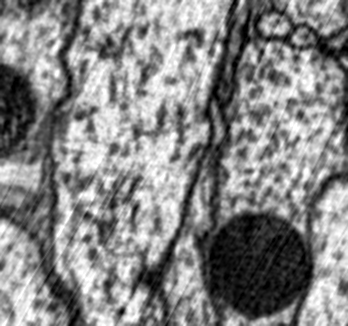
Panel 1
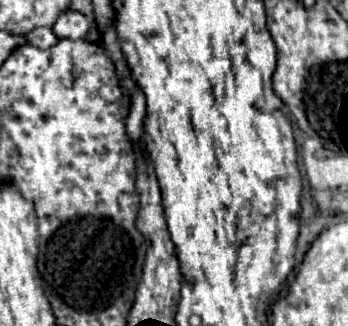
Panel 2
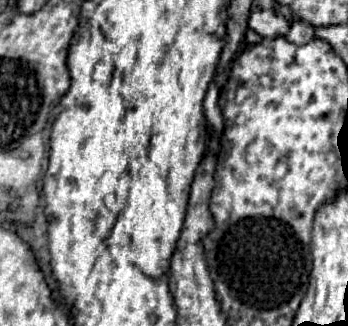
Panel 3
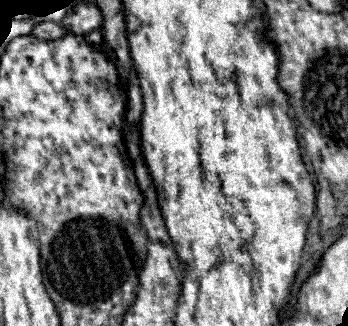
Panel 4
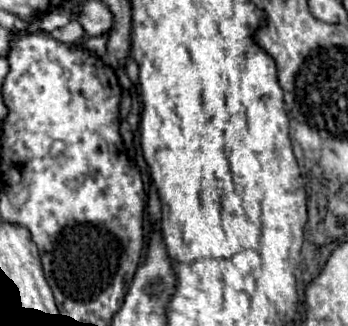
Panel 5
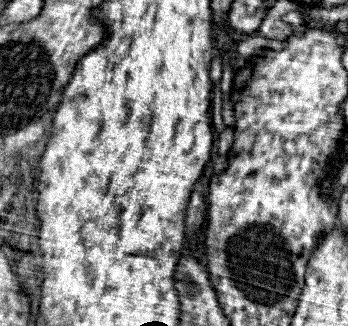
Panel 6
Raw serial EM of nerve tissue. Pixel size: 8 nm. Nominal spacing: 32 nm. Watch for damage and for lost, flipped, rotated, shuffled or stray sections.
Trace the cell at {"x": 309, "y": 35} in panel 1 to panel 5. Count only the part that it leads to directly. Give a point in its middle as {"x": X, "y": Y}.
{"x": 73, "y": 33}

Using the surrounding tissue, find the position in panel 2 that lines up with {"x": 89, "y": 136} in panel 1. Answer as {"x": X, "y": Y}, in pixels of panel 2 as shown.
{"x": 255, "y": 133}

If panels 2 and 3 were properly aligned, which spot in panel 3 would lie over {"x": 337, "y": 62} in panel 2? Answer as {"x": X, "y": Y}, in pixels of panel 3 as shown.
{"x": 1, "y": 64}

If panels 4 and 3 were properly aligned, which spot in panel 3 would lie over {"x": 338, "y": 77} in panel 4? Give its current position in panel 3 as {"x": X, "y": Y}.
{"x": 10, "y": 80}

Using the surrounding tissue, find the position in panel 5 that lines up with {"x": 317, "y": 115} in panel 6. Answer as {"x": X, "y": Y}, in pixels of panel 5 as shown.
{"x": 35, "y": 118}

